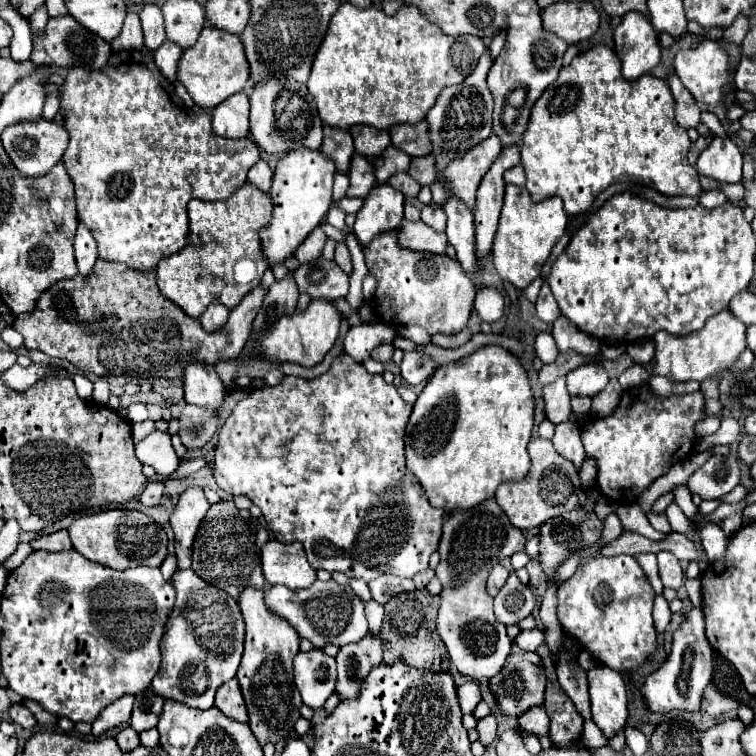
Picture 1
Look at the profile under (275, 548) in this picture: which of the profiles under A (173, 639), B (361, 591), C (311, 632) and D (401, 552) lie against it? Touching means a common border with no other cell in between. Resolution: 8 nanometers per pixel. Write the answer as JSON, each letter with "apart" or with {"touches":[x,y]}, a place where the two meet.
{"A":"apart","B":"apart","C":{"touches":[290,587]},"D":{"touches":[303,549]}}

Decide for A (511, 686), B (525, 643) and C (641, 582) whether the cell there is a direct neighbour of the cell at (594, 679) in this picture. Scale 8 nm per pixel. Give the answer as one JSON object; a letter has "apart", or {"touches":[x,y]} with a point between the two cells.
{"A":"apart","B":"apart","C":{"touches":[609,667]}}

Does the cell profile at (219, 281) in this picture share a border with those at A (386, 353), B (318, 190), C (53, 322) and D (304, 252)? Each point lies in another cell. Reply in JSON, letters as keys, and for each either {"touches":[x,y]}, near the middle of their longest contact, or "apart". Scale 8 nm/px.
{"A":"apart","B":{"touches":[263,227]},"C":{"touches":[171,300]},"D":"apart"}

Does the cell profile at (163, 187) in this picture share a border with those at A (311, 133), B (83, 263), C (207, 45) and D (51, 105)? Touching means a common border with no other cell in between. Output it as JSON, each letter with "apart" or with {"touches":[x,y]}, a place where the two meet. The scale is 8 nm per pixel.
{"A":{"touches":[256,144]},"B":{"touches":[93,237]},"C":{"touches":[202,107]},"D":{"touches":[58,101]}}

